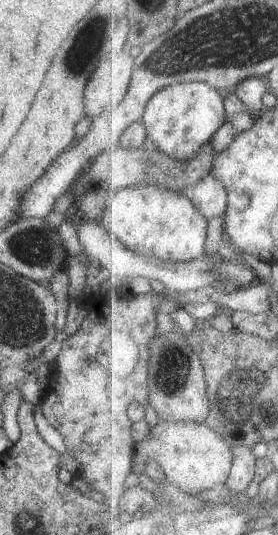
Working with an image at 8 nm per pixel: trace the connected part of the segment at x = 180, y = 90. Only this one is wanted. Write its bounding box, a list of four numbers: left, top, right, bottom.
[143,82,228,162]

